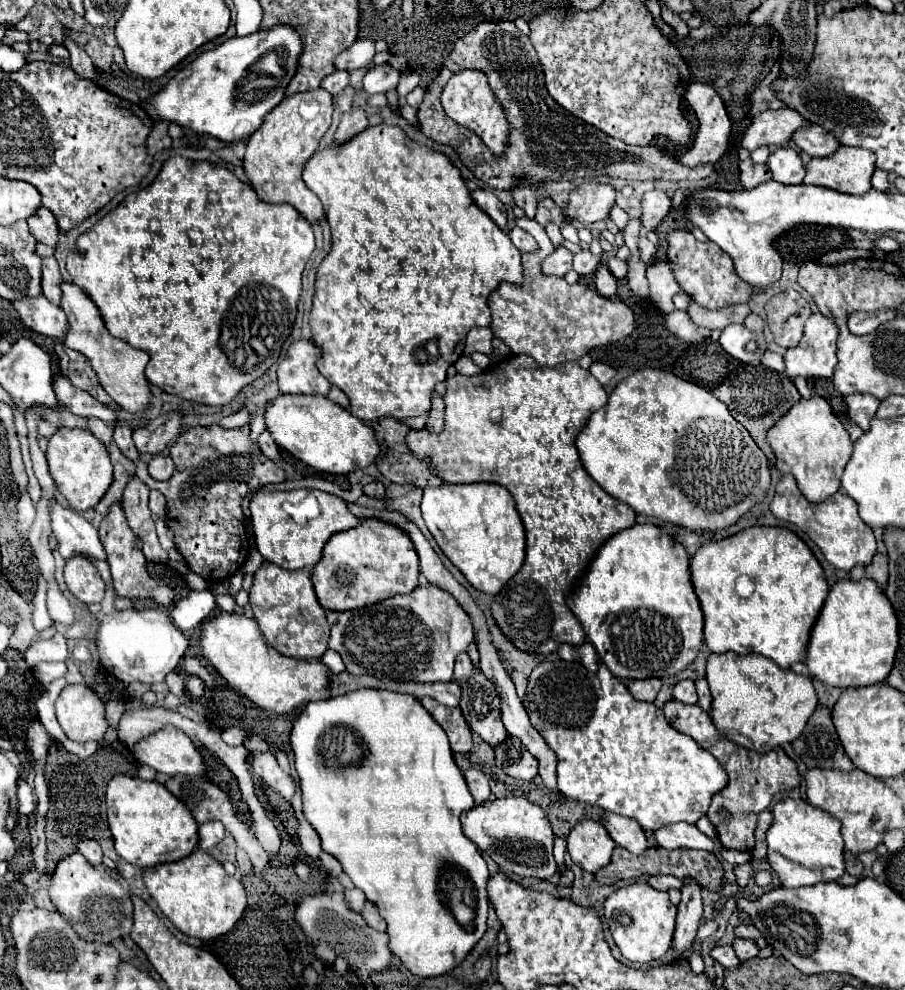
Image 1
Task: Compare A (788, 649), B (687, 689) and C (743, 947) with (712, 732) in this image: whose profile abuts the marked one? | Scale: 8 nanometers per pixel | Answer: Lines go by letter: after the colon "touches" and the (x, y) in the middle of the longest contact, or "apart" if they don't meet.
A: apart
B: touches (683, 702)
C: apart

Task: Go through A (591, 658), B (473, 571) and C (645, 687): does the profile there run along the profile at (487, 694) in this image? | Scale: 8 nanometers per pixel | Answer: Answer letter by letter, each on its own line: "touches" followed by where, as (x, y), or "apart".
A: apart
B: apart
C: apart

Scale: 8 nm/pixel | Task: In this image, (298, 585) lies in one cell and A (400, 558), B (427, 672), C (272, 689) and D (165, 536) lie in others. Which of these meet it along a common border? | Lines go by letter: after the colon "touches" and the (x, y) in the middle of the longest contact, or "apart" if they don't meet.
A: touches (315, 592)
B: touches (329, 628)
C: touches (277, 649)
D: apart

